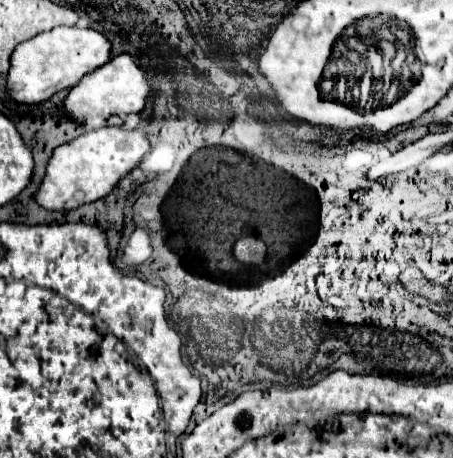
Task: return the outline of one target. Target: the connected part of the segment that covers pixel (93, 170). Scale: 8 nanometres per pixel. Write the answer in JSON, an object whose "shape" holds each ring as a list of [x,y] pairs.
{"shape":[[[102,127],[88,131],[86,135],[54,151],[52,159],[48,161],[44,181],[36,193],[36,201],[40,207],[50,211],[70,211],[80,205],[104,199],[130,171],[140,165],[142,157],[150,149],[150,139],[136,129],[130,131],[124,127]]]}

